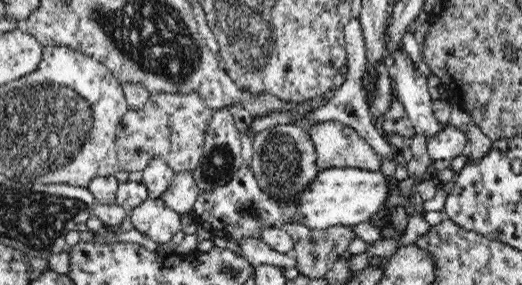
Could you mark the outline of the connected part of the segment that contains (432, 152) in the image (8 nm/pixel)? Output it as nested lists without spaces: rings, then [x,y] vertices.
[[[450,124],[445,125],[441,132],[427,139],[427,150],[433,161],[451,159],[464,154],[467,150],[467,137]]]

